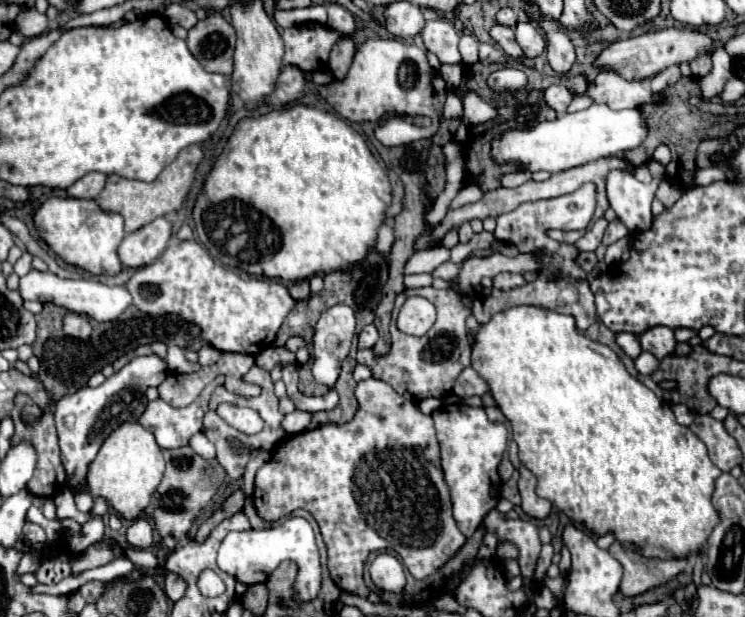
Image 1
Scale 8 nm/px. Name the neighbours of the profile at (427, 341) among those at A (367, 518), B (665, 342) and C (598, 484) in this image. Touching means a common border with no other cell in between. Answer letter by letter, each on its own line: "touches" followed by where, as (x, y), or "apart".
A: touches (394, 389)
B: apart
C: touches (470, 351)

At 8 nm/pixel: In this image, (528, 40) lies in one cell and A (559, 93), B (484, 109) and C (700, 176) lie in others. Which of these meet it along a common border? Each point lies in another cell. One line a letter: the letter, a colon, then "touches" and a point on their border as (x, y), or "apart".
A: apart
B: apart
C: apart

